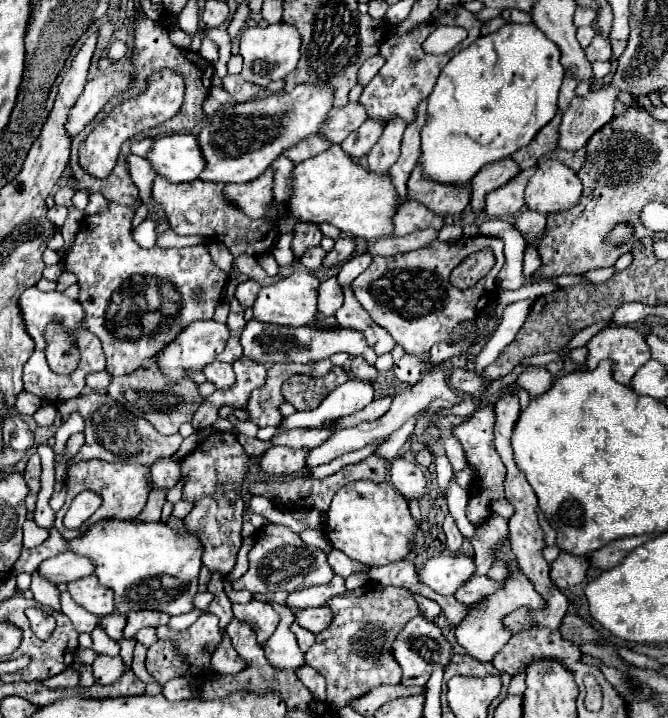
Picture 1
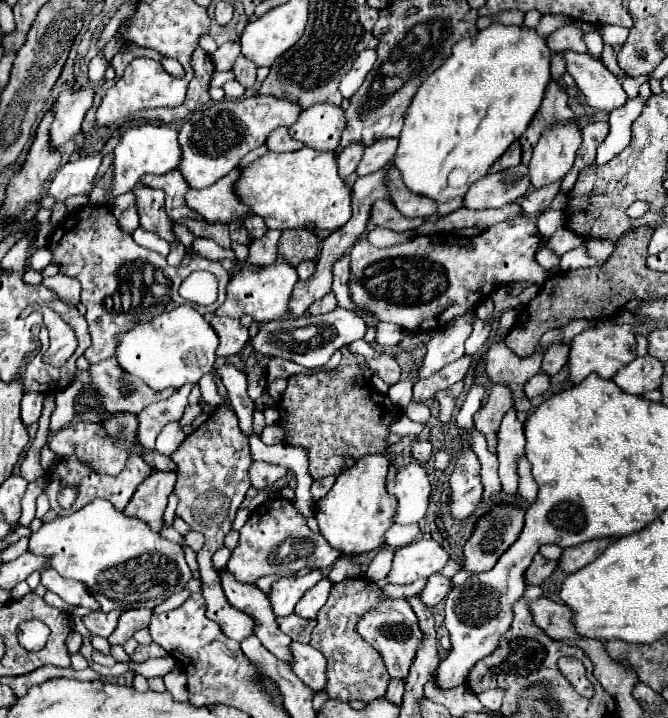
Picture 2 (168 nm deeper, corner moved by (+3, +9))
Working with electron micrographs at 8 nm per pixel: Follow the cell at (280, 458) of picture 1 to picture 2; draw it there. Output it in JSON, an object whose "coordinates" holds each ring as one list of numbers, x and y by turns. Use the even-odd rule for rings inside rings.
{"coordinates":[[253,463,249,469,249,477,251,477,251,487,261,491,273,483,277,483,279,479,283,479,287,475,287,469,281,465,269,465,269,463]]}

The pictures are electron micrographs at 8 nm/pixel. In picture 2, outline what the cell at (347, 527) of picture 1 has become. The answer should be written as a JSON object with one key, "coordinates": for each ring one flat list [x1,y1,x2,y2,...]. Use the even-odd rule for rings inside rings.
{"coordinates":[[365,455,343,475,339,475,331,491,315,503,319,531,331,547,349,555,383,547,385,531,393,525,391,519,395,515,395,499,385,489,387,469,387,455]]}

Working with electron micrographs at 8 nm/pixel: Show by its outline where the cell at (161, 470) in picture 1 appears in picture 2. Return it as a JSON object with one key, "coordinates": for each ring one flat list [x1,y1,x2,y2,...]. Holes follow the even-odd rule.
{"coordinates":[[153,471,133,493,133,499,123,509,125,515,141,519,153,527,153,531,161,533,163,529,163,511,167,507,167,499,175,487,175,473,171,471]]}

